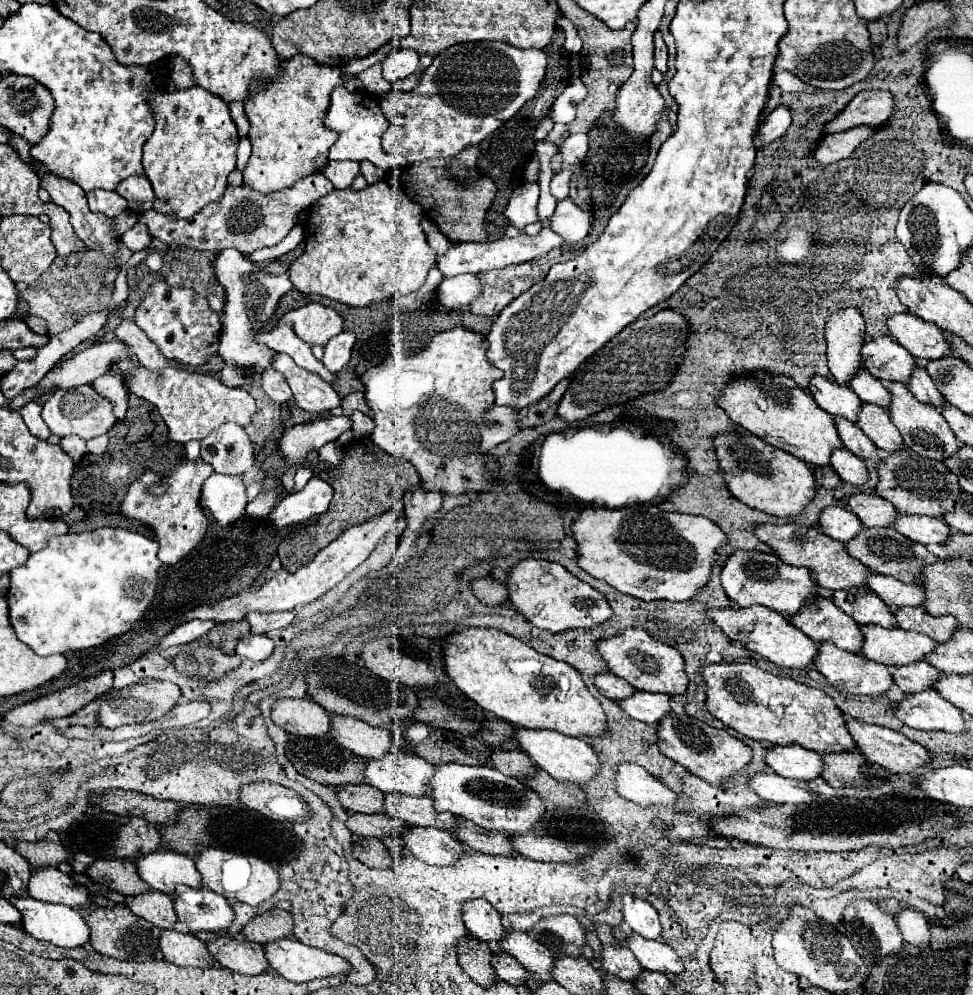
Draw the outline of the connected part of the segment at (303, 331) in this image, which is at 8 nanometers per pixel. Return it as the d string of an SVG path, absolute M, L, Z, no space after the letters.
M306 303L284 315L278 323L292 323L296 335L310 345L326 345L328 339L342 331L342 317L332 309L320 303Z

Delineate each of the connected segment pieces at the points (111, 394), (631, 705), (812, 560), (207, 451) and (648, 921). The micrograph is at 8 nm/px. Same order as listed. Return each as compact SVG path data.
M112 369L112 373L106 373L98 377L92 387L104 397L106 401L112 401L112 411L116 413L118 421L126 415L126 401L128 401L128 389L126 389L126 373L120 369Z
M636 691L632 697L626 697L618 705L632 719L644 721L644 723L654 723L654 725L666 713L670 713L668 695L656 695L656 693L644 693L644 691Z
M760 523L754 525L754 535L768 545L778 557L780 561L784 561L786 565L794 565L794 567L806 567L812 575L812 579L816 579L816 583L820 587L826 589L850 589L850 587L862 587L864 579L870 575L868 567L858 563L854 557L850 557L844 551L844 545L836 539L830 539L828 535L820 533L816 527L808 527L808 525L796 525L796 523L786 523L786 525L772 525L772 523Z
M224 423L200 441L202 459L216 473L238 475L254 465L254 447L246 431L236 423Z
M622 895L622 911L624 921L630 925L632 931L640 933L646 939L658 939L662 933L658 913L656 909L642 897L634 895Z

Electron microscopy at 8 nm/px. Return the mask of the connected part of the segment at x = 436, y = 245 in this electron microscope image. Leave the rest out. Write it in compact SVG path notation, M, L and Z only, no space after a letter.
M422 219L422 229L424 229L424 233L426 233L426 241L428 241L428 245L430 245L430 249L432 249L432 253L436 255L436 257L442 257L444 253L446 253L446 247L448 247L448 239L440 233L440 229L432 223L432 221L428 221L428 219Z

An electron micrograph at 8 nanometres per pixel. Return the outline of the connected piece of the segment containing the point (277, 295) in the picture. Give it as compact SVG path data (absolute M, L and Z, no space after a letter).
M224 249L212 261L212 265L214 265L214 275L218 283L226 291L224 309L222 309L224 319L220 319L224 321L220 349L218 349L218 355L224 359L220 381L228 387L244 387L248 383L254 383L254 377L266 371L276 357L276 351L258 343L256 335L274 315L282 295L290 291L290 279L288 279L288 273L282 273L282 275L266 273L258 263L240 255L236 249Z

